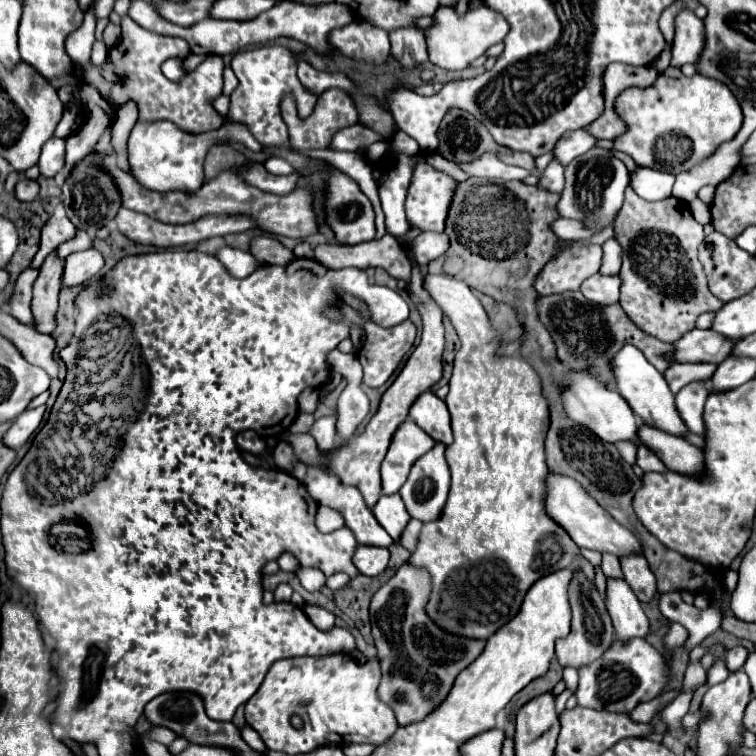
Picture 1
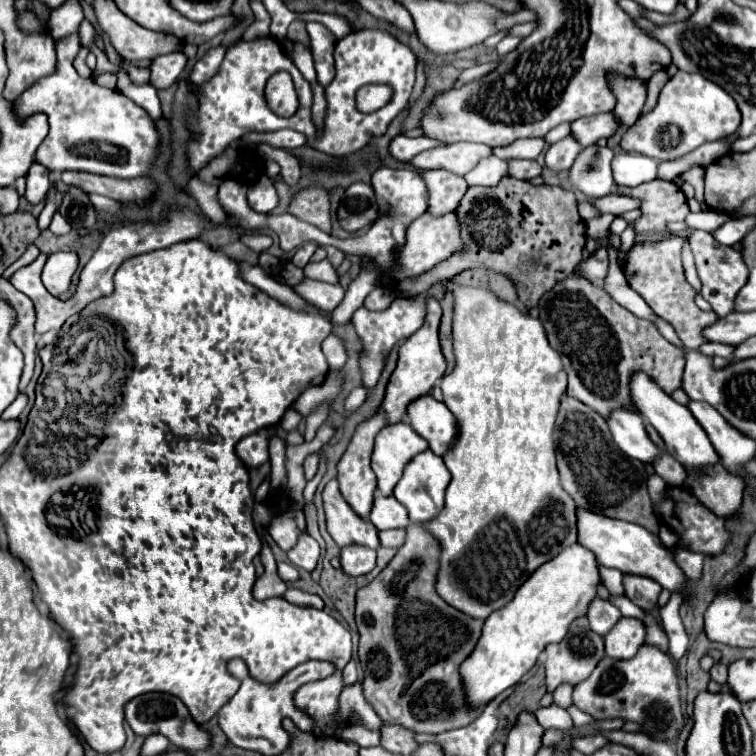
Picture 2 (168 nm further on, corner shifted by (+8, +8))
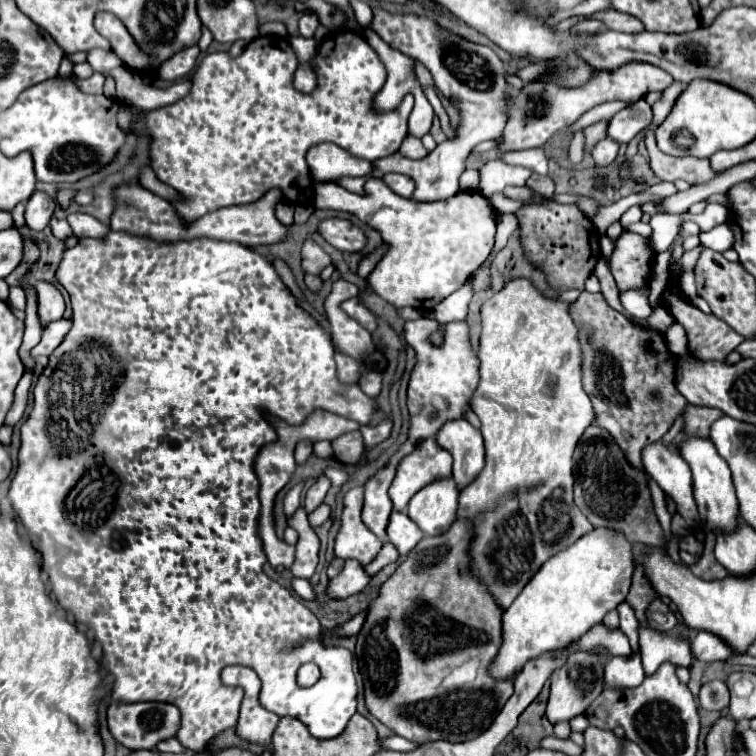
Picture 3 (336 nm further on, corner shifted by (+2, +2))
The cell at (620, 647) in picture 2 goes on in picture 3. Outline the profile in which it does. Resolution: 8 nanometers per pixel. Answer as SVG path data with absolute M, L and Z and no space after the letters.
M632 653L628 657L610 657L604 667L604 681L610 687L636 687L644 679L642 657Z

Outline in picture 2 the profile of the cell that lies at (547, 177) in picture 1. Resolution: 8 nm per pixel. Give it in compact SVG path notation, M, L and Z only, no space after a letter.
M568 135L566 139L554 143L546 151L546 167L552 171L570 169L572 163L576 161L576 157L580 155L580 151L582 151L582 145L574 139L574 135Z

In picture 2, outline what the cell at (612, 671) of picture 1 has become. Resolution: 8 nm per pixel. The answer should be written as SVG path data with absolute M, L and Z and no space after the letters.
M642 645L636 657L628 661L614 661L604 657L602 663L598 663L596 671L592 671L592 675L580 683L580 687L574 687L572 699L580 711L592 715L598 721L622 719L624 723L638 723L640 731L654 741L676 743L684 727L680 685L674 663L656 647Z

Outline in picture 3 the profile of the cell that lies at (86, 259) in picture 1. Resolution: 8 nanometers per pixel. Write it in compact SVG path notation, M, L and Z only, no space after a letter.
M34 281L34 287L38 291L38 313L40 313L42 325L60 319L66 309L60 289L50 281Z

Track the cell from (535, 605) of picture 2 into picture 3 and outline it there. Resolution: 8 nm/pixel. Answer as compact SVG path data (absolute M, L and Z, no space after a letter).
M594 529L566 551L550 557L520 593L518 601L504 611L502 645L490 663L490 677L516 679L530 659L568 647L592 625L602 623L604 615L628 595L630 567L634 571L630 541L610 529Z

